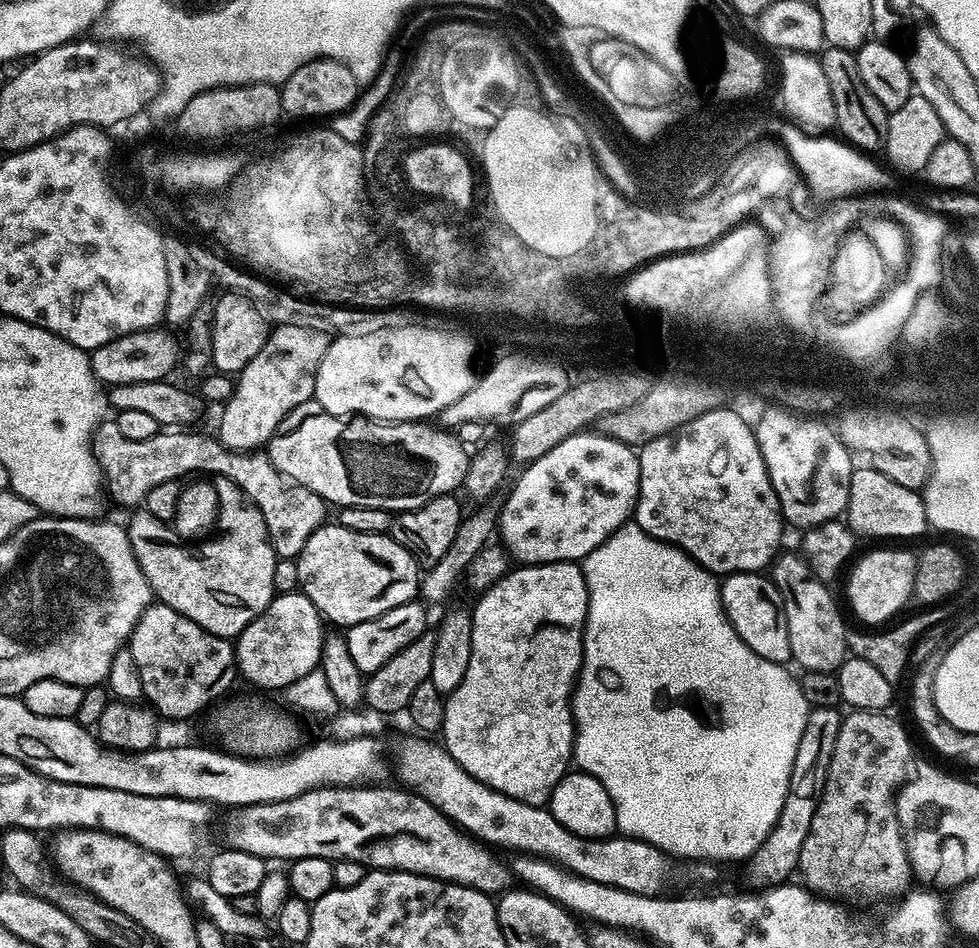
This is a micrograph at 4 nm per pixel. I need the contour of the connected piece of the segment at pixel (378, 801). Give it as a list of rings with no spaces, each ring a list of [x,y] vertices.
[[[341,786],[338,788],[312,788],[282,802],[269,804],[241,804],[233,807],[224,820],[224,844],[246,854],[260,856],[266,862],[298,858],[326,858],[330,861],[353,860],[368,870],[409,872],[461,884],[479,892],[503,894],[509,891],[510,868],[499,860],[491,847],[471,837],[467,832],[447,820],[426,798],[411,790],[396,788],[364,788],[368,786]]]

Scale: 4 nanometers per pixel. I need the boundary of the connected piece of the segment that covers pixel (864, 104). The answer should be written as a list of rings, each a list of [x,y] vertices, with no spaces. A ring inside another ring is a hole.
[[[828,46],[823,49],[819,62],[822,66],[822,74],[830,84],[830,94],[834,98],[834,114],[839,135],[855,149],[863,150],[868,154],[879,153],[888,138],[890,113],[860,81],[855,55],[849,49]]]

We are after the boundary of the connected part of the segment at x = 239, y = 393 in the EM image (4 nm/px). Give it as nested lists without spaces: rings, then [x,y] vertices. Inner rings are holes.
[[[281,324],[273,327],[271,332],[276,336],[276,360],[268,360],[268,348],[272,348],[272,344],[266,341],[262,350],[258,350],[238,374],[232,396],[226,406],[221,407],[224,409],[220,412],[218,439],[224,447],[236,452],[263,449],[286,414],[316,395],[316,365],[323,357],[320,348],[316,348],[316,340],[320,340],[319,330]]]

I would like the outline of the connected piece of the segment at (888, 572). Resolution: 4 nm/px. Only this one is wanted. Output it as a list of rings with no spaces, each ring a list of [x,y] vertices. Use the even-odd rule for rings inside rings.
[[[903,547],[880,548],[877,552],[868,552],[860,561],[851,565],[852,573],[848,576],[848,600],[852,603],[852,612],[864,626],[880,626],[891,621],[896,611],[907,600],[913,599],[912,587],[916,577],[915,555],[903,552]],[[889,619],[889,620],[888,620]],[[883,620],[888,620],[884,621]],[[881,623],[881,624],[880,624]]]

